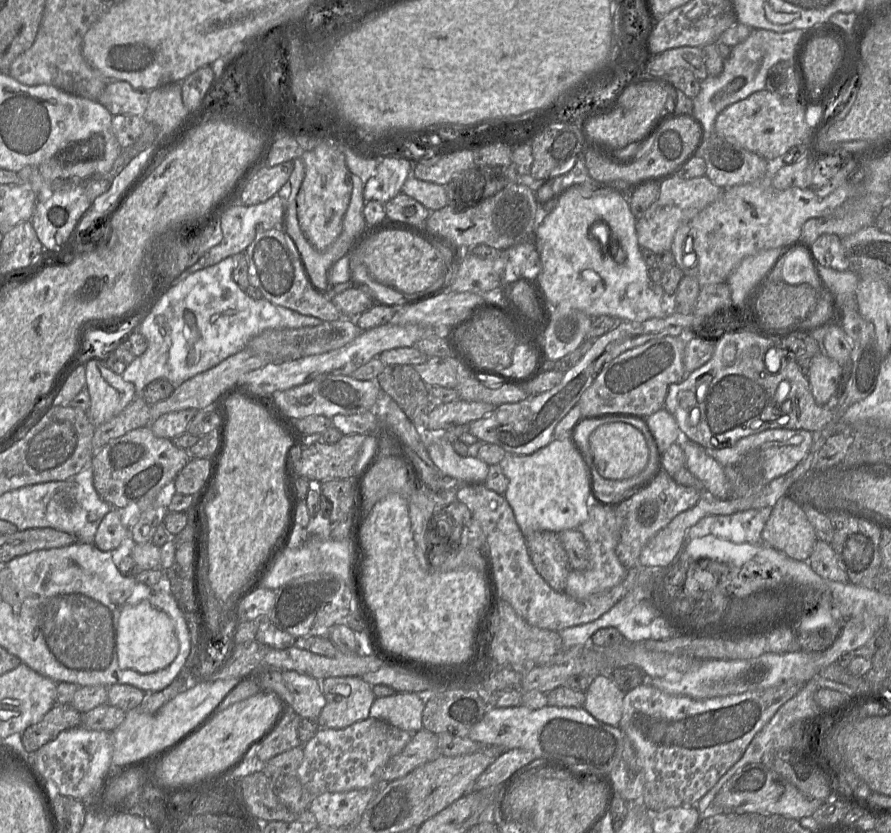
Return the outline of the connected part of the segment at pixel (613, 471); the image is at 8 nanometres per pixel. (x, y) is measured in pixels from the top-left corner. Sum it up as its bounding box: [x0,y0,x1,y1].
[589,422,649,480]

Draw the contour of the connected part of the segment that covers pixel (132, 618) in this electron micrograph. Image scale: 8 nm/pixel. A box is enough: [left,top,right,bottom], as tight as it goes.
[117,600,179,673]

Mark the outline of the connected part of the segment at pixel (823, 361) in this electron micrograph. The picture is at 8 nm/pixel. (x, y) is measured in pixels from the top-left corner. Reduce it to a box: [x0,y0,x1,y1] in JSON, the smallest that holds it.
[807,352,842,406]

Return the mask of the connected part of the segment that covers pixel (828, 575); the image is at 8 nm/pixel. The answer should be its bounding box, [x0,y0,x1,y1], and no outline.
[807,540,849,583]

